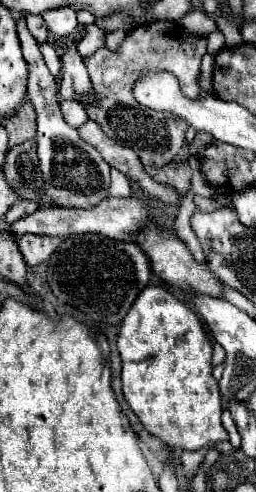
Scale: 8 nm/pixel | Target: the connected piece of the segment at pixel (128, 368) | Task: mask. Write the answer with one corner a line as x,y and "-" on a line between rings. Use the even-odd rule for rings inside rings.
149,284
145,286
137,300
133,302
131,310
127,312
119,336
117,336
117,348
123,360
123,394
131,410
139,416
143,426
157,436
167,448
171,450
201,450
209,444
215,444
219,440
229,440
223,424
221,424
221,394
219,384
211,376
211,356
213,356
213,340
207,334
205,324
201,318
183,302
179,302
171,292
167,292
161,286

